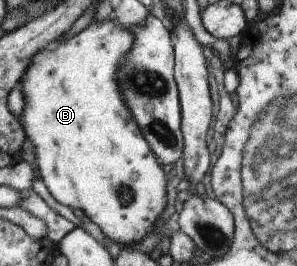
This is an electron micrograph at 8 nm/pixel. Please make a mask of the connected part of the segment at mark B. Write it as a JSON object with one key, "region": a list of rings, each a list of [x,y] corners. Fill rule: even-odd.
{"region":[[[103,21],[102,23],[91,23],[87,25],[79,34],[67,37],[55,48],[54,50],[40,50],[36,52],[26,68],[24,75],[20,78],[22,93],[24,96],[24,107],[19,118],[19,122],[22,124],[25,139],[27,139],[34,148],[34,160],[39,169],[39,179],[42,180],[44,186],[46,186],[49,194],[57,202],[69,206],[69,208],[80,208],[84,215],[109,238],[119,242],[123,248],[125,246],[135,247],[145,235],[149,235],[154,230],[154,226],[157,226],[157,222],[160,222],[159,214],[163,212],[165,208],[165,182],[167,181],[167,174],[161,168],[156,156],[151,152],[147,141],[143,138],[142,132],[135,124],[129,110],[123,106],[124,102],[121,100],[118,92],[118,86],[115,80],[115,71],[118,64],[122,59],[122,56],[130,51],[132,45],[132,33],[125,27],[121,27],[111,21]]]}

